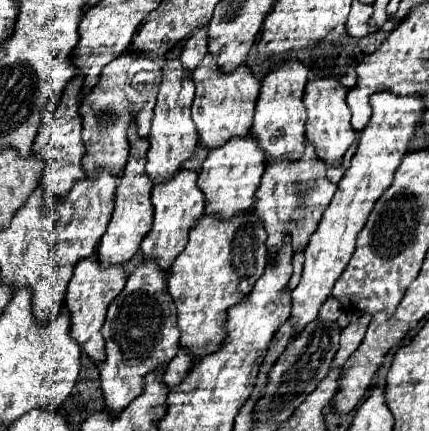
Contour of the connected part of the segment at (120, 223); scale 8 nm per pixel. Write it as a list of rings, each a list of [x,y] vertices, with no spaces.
[[[130,126],[128,132],[130,140],[130,156],[128,164],[124,168],[124,176],[120,178],[120,184],[116,188],[116,198],[114,198],[114,214],[108,224],[106,234],[100,240],[98,246],[98,262],[100,266],[116,266],[128,262],[140,248],[140,242],[152,228],[152,218],[154,218],[154,206],[150,202],[150,192],[152,192],[152,182],[144,170],[146,164],[146,152],[148,152],[148,140],[142,140],[136,136],[136,126]]]

